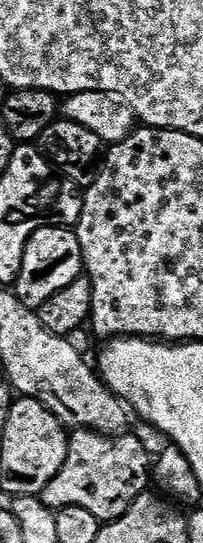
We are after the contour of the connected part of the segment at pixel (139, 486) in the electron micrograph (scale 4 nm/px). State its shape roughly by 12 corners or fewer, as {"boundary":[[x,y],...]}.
{"boundary":[[75,429],[42,489],[57,512],[116,520],[152,482],[134,434]]}

